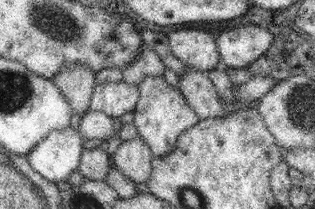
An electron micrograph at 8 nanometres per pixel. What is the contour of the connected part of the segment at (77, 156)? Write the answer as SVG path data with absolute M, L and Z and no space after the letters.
M70 126L51 131L51 133L47 133L47 137L43 137L39 143L35 144L35 147L25 157L31 168L46 180L53 183L67 181L67 177L71 173L77 172L80 166L81 155L84 151L84 141L81 136L81 133Z

